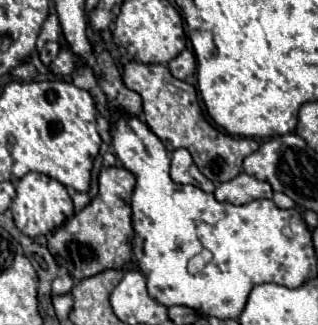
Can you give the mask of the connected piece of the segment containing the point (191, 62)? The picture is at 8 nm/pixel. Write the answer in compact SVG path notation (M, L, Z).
M183 50L183 52L181 52L177 58L173 58L173 60L167 64L167 68L171 70L171 74L173 74L175 78L179 78L179 80L185 80L187 76L195 74L197 62L195 62L195 56L193 56L193 52L189 52L189 50Z

